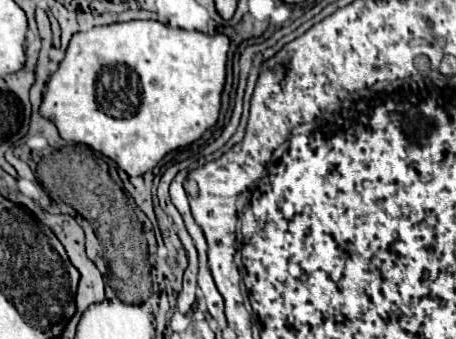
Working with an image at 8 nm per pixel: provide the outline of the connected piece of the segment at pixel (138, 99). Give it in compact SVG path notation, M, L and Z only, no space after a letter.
M133 20L133 22L123 22L123 24L109 24L109 26L95 26L87 32L77 32L73 34L67 54L63 58L63 62L59 64L57 72L51 76L49 84L47 84L47 92L43 96L43 104L41 104L41 114L45 118L49 118L63 140L67 142L81 142L91 146L93 150L101 152L103 156L111 158L119 168L123 168L129 176L141 176L147 170L155 168L157 162L169 154L175 148L187 146L195 140L199 140L205 130L209 130L219 116L219 106L221 106L221 90L225 84L225 64L227 64L227 50L229 50L229 38L225 34L203 34L203 32L189 32L189 30L181 30L181 28L171 28L165 26L161 22L155 20Z

